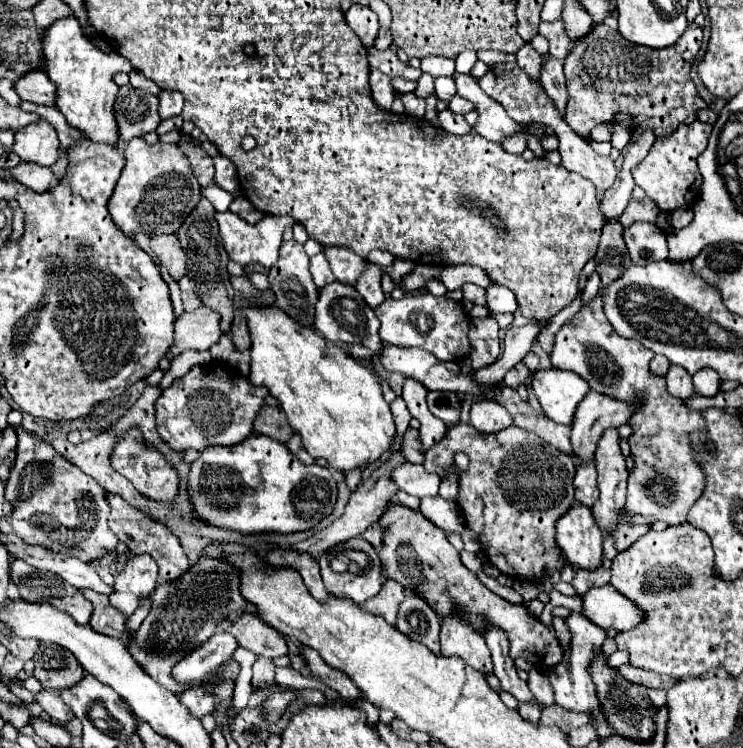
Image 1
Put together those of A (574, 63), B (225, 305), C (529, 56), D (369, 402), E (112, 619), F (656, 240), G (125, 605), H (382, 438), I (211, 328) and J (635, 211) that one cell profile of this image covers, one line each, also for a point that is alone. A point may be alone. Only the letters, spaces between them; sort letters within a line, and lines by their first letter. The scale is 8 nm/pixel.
A
B
C
D H
E
F
G
I
J

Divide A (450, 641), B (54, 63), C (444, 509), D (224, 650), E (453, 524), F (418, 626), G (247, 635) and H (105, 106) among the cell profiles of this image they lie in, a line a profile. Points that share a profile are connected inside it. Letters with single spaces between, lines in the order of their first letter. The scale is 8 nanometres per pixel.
A
B H
C E
D
F
G

